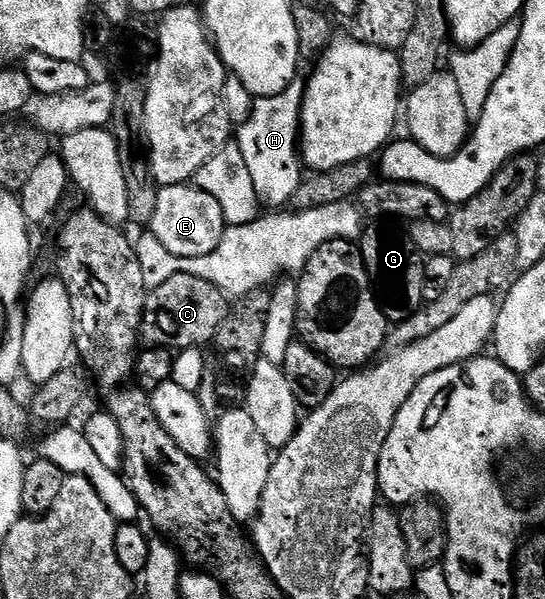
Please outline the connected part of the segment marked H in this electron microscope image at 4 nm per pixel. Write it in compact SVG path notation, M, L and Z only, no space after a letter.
M296 79L273 97L256 98L251 104L251 115L237 127L237 142L245 156L245 166L253 176L260 204L267 209L286 208L301 182L299 118L303 112L304 86L302 80Z

